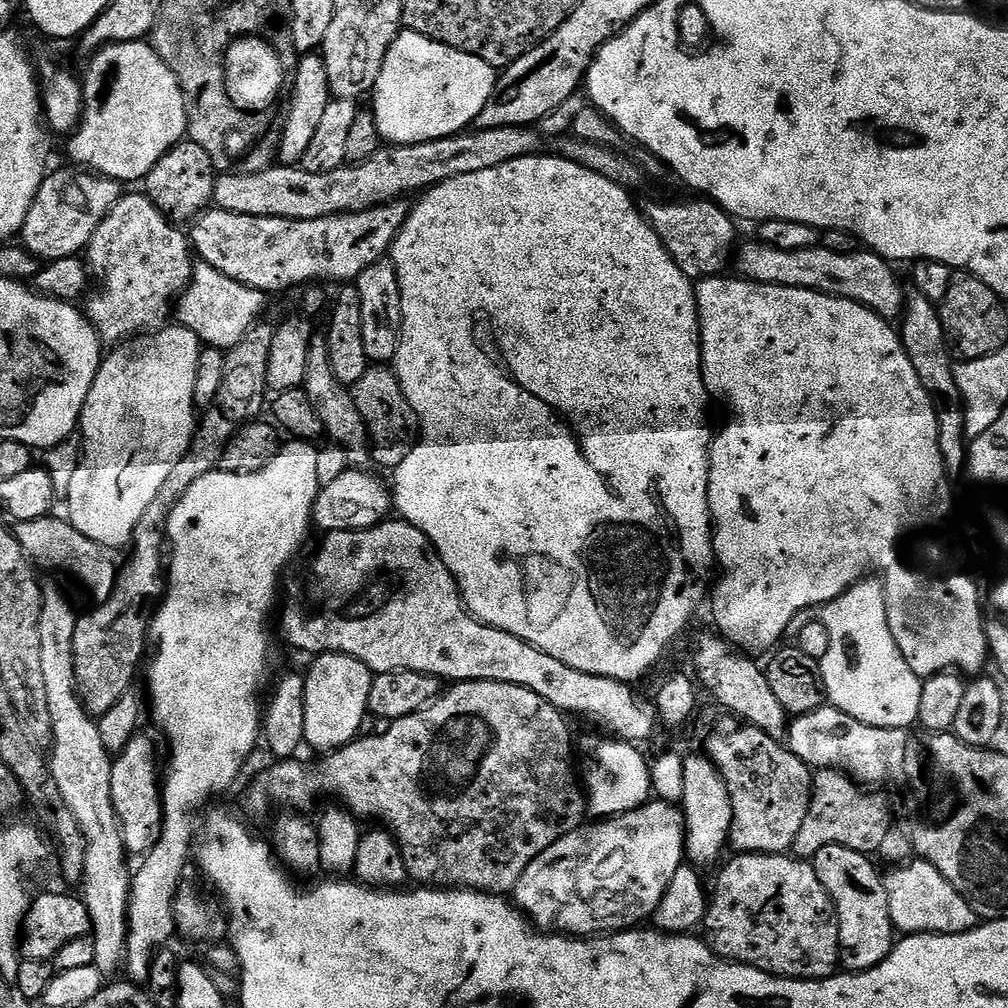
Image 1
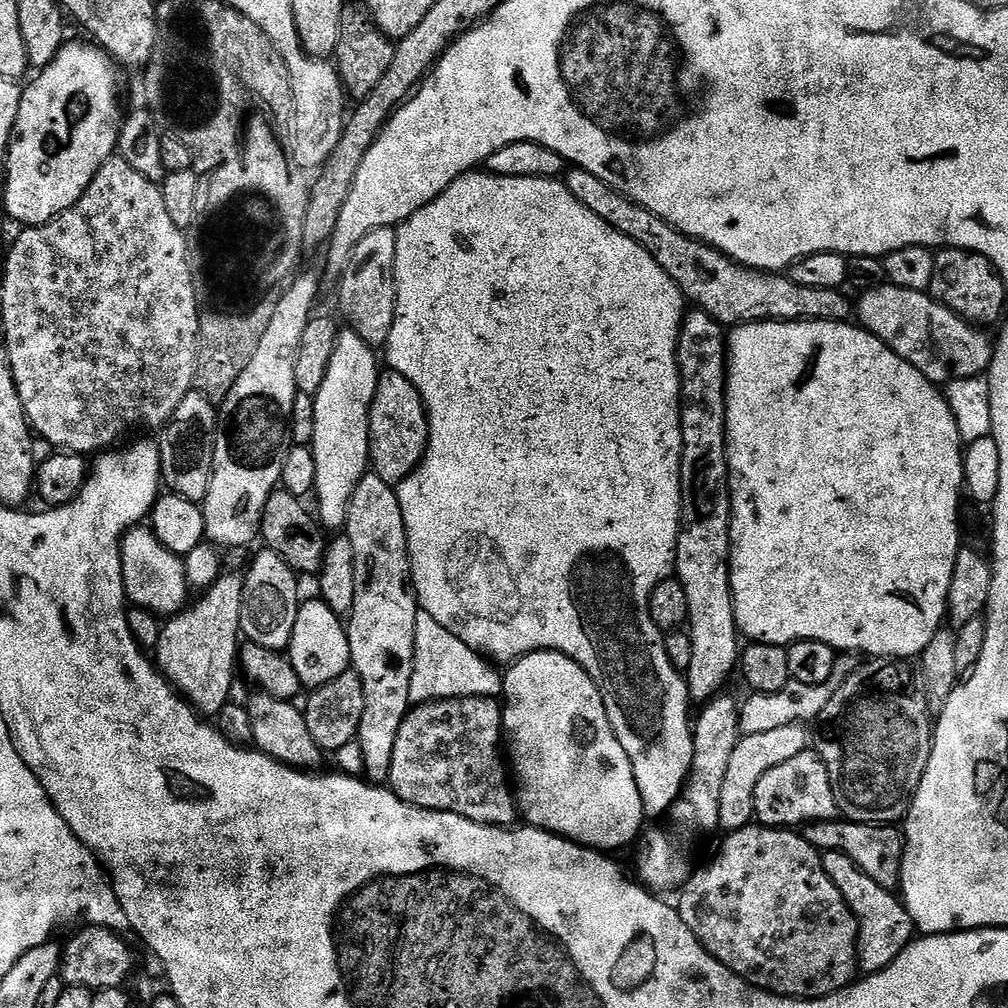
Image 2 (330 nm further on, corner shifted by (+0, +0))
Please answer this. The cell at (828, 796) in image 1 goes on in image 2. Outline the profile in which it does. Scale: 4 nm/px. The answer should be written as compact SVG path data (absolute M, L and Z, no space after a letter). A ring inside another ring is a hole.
M876 658L871 662L864 662L864 665L862 665L861 668L859 665L859 667L848 676L846 682L842 682L840 689L832 695L832 705L826 716L828 725L824 728L824 741L818 745L818 751L832 779L832 787L836 789L836 799L839 807L843 809L843 811L844 808L848 811L845 812L847 819L858 822L859 824L887 824L892 826L897 822L903 821L912 808L913 802L916 800L918 786L926 774L928 763L932 757L934 712L928 703L928 695L924 689L923 671L921 671L917 665L915 668L912 664L915 663L909 662L908 660L897 660L895 658Z

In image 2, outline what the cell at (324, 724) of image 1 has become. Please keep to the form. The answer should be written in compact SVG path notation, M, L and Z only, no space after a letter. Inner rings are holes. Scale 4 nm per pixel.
M319 598L305 599L298 610L298 622L294 622L294 638L290 638L288 661L298 670L298 678L305 689L321 688L326 682L334 682L352 666L350 642L345 621Z

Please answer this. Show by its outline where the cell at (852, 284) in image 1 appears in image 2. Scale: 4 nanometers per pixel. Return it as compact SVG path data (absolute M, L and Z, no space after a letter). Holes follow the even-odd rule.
M885 282L877 288L861 291L859 295L860 301L857 299L854 304L859 327L865 328L870 334L886 342L886 346L890 346L890 350L894 350L898 358L914 365L931 384L943 386L958 378L974 378L987 373L994 347L990 336L988 340L987 334L984 333L987 331L983 327L966 323L961 316L951 312L944 304L937 304L928 292L902 290L902 286Z

